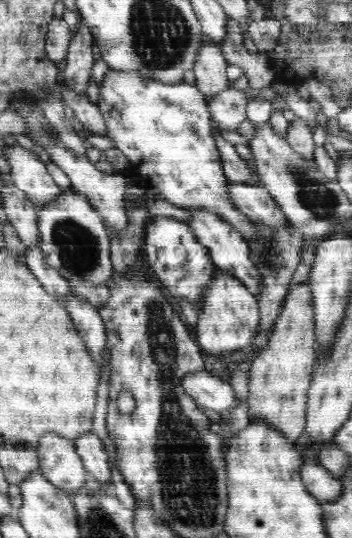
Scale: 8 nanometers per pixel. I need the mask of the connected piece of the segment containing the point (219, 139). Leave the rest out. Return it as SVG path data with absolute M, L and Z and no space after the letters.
M211 120L211 134L215 138L217 150L221 155L221 161L224 174L229 182L233 183L246 183L255 186L261 185L261 181L257 173L252 173L247 162L241 159L237 154L236 147L227 143L220 133L220 128L215 120Z

